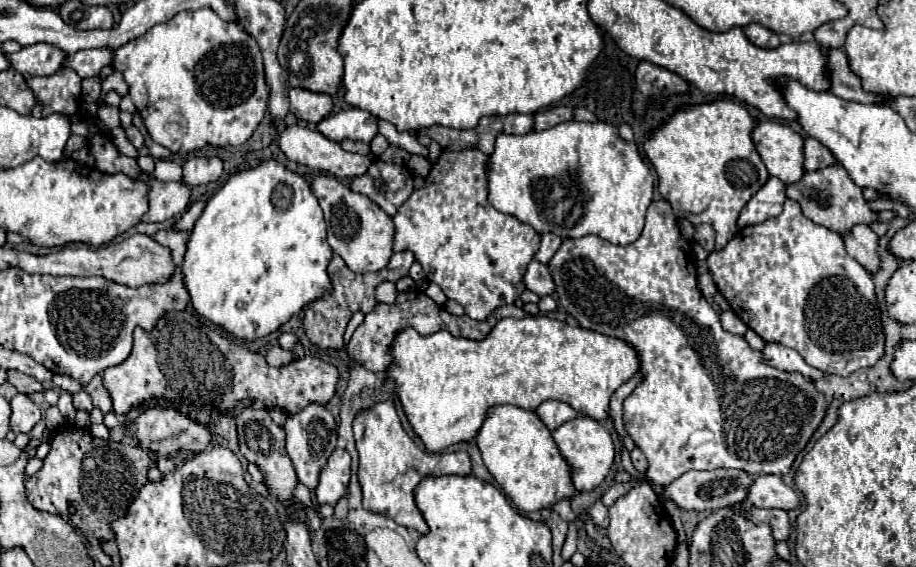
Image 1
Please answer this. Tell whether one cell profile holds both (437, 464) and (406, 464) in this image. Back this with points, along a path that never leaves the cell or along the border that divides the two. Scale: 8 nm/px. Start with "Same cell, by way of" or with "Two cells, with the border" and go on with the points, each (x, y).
Same cell, by way of (422, 462)

